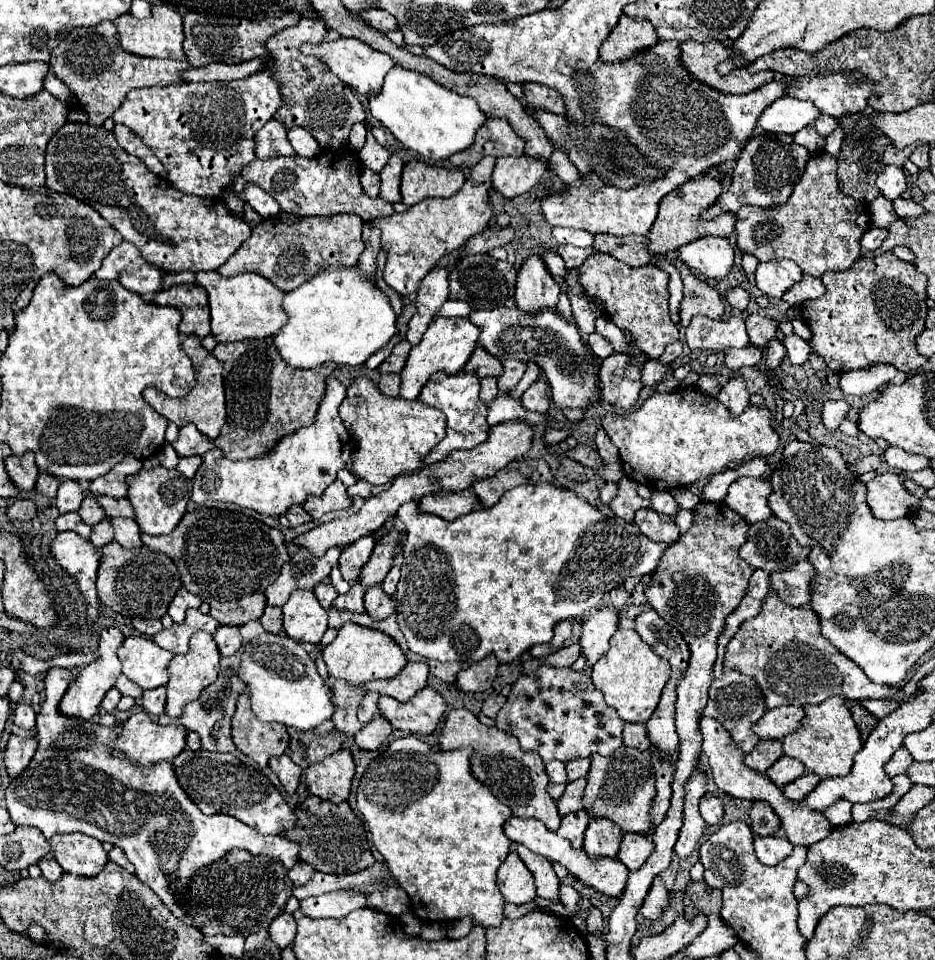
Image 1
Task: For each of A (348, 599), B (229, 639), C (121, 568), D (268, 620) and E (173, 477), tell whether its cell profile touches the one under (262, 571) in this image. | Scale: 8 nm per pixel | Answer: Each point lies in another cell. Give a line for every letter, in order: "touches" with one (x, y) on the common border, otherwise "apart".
A: apart
B: touches (229, 625)
C: touches (168, 558)
D: touches (263, 612)
E: touches (164, 534)

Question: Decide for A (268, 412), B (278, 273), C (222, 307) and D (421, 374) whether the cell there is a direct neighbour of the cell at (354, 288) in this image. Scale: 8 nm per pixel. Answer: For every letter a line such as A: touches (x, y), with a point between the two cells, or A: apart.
A: touches (296, 367)
B: touches (321, 272)
C: touches (285, 315)
D: apart

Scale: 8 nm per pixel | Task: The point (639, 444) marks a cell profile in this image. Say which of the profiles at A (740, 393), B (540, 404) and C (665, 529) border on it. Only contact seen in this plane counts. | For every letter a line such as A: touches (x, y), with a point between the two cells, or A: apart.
A: touches (728, 408)
B: apart
C: apart

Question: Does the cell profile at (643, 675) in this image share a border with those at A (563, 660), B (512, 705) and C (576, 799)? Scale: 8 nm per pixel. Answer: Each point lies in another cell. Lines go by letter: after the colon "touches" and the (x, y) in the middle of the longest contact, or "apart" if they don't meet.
A: apart
B: touches (603, 697)
C: apart

